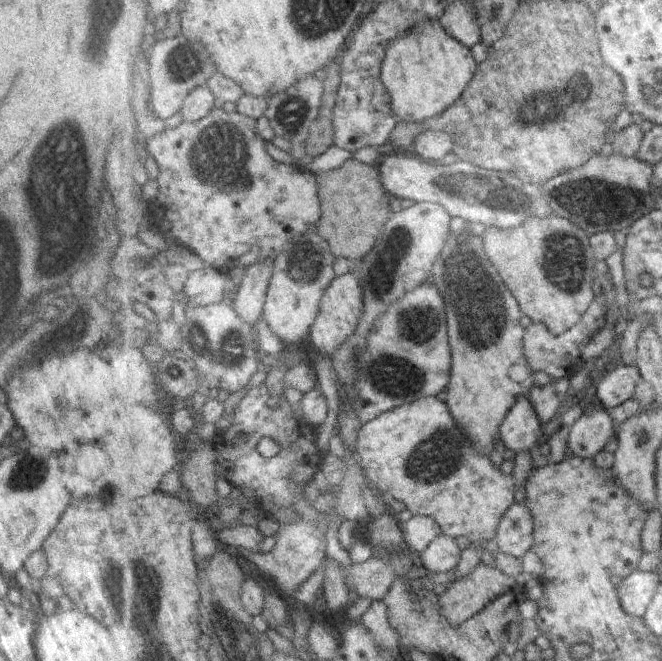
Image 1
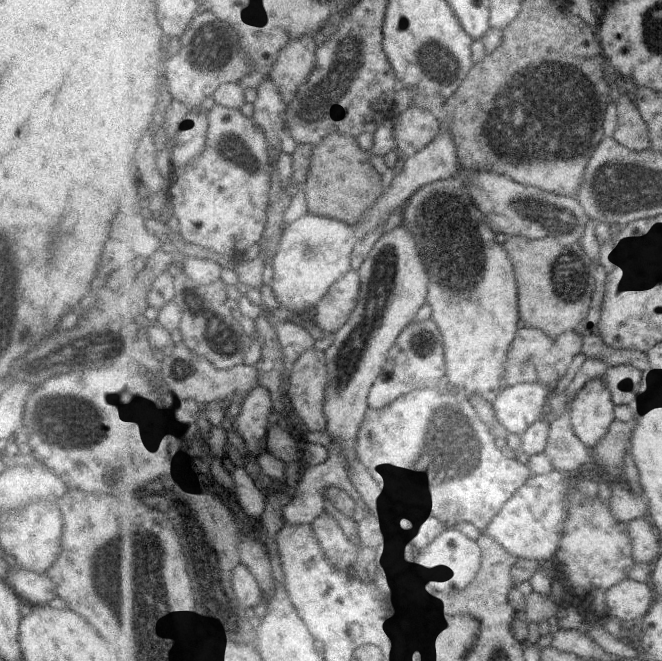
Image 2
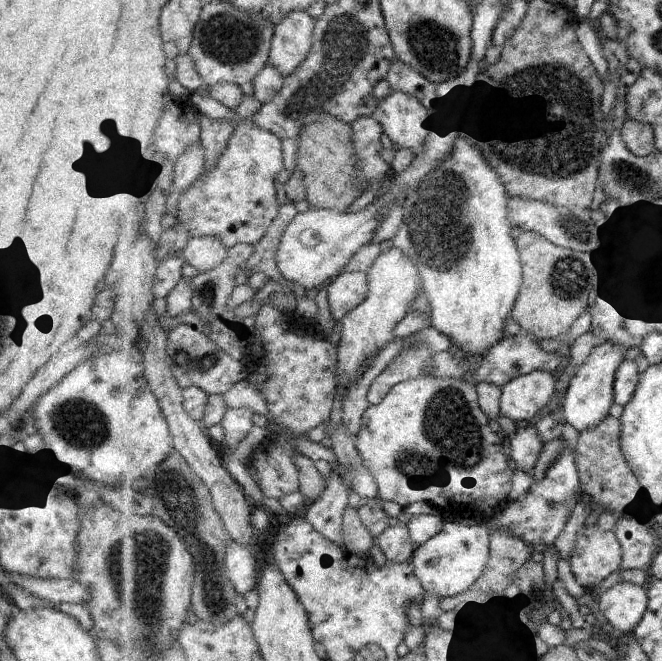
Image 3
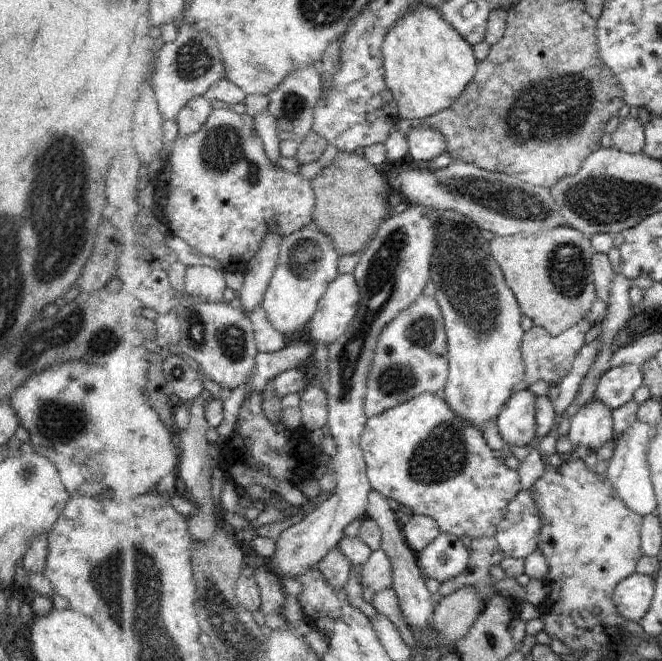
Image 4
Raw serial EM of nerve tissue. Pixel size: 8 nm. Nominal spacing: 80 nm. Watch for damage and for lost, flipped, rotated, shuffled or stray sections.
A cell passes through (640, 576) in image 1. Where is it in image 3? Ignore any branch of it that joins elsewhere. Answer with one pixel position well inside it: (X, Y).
(625, 606)

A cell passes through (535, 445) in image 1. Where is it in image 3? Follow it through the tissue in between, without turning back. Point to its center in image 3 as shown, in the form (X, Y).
(525, 397)

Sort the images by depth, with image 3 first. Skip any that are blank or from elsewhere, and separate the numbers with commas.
3, 2, 4, 1

